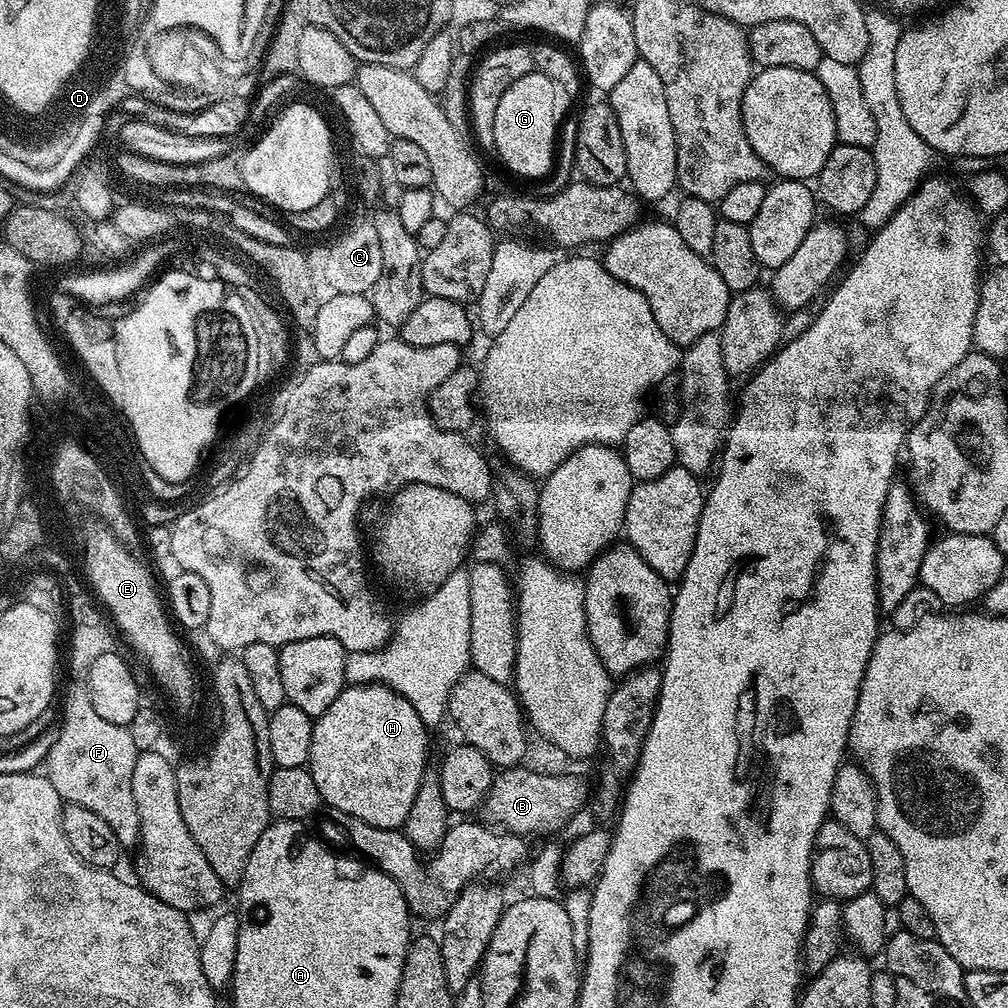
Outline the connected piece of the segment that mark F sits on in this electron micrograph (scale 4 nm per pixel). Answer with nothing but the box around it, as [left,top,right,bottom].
[46,686,140,849]

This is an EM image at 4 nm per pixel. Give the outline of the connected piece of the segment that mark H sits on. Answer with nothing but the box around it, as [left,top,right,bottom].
[306,684,429,829]

